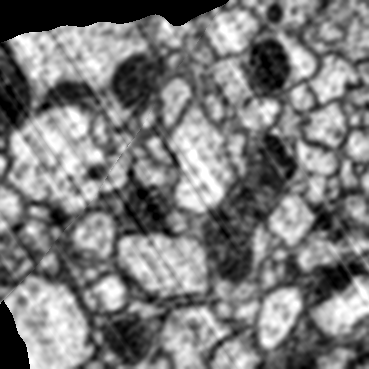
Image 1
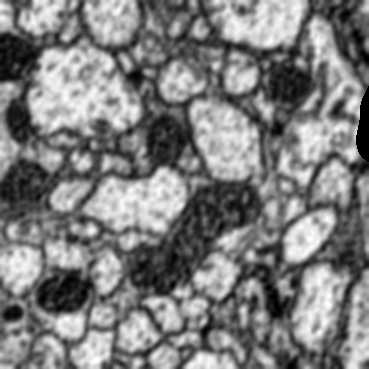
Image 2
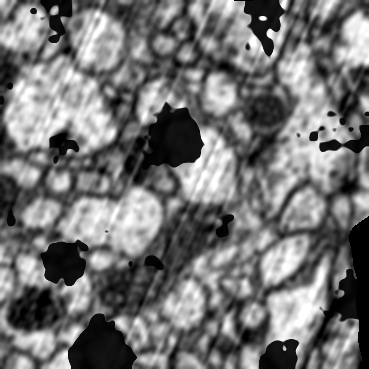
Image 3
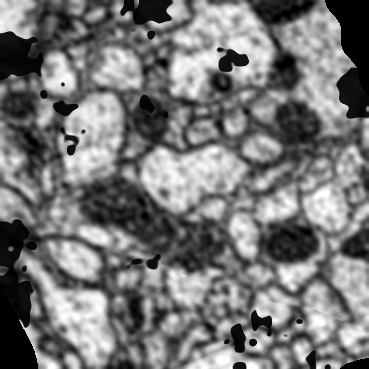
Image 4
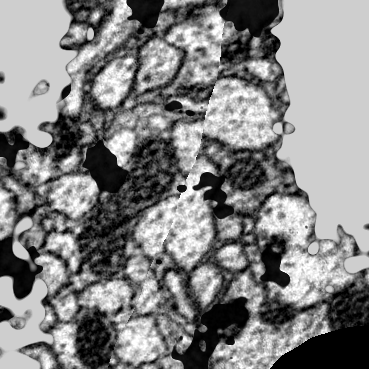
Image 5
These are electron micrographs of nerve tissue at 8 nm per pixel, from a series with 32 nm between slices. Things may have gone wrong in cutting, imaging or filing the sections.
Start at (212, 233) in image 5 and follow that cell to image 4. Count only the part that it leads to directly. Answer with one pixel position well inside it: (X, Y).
(177, 183)

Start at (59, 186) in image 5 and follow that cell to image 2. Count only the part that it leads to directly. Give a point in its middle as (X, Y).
(216, 277)

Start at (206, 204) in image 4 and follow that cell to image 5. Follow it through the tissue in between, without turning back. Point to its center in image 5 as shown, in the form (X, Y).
(137, 269)

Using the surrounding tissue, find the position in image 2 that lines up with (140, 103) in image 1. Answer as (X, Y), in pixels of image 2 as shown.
(46, 186)

